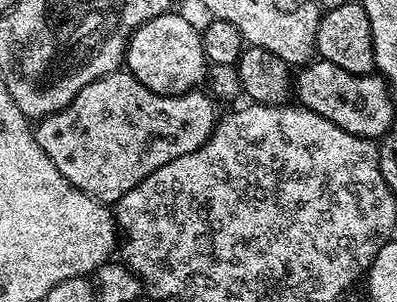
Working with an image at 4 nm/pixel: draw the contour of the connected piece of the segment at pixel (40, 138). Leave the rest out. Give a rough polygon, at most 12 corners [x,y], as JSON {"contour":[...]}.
{"contour":[[120,69],[38,120],[77,189],[114,205],[205,145],[216,100]]}

